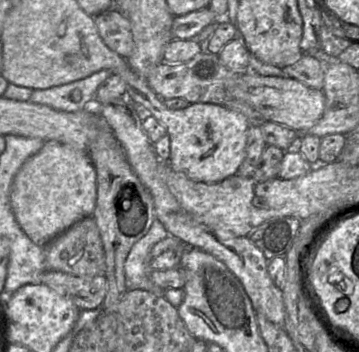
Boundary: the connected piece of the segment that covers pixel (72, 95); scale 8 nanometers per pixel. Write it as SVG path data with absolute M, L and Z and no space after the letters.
M103 69L68 84L48 89L34 89L29 101L65 112L88 109L94 104L99 86L111 75L110 70Z

